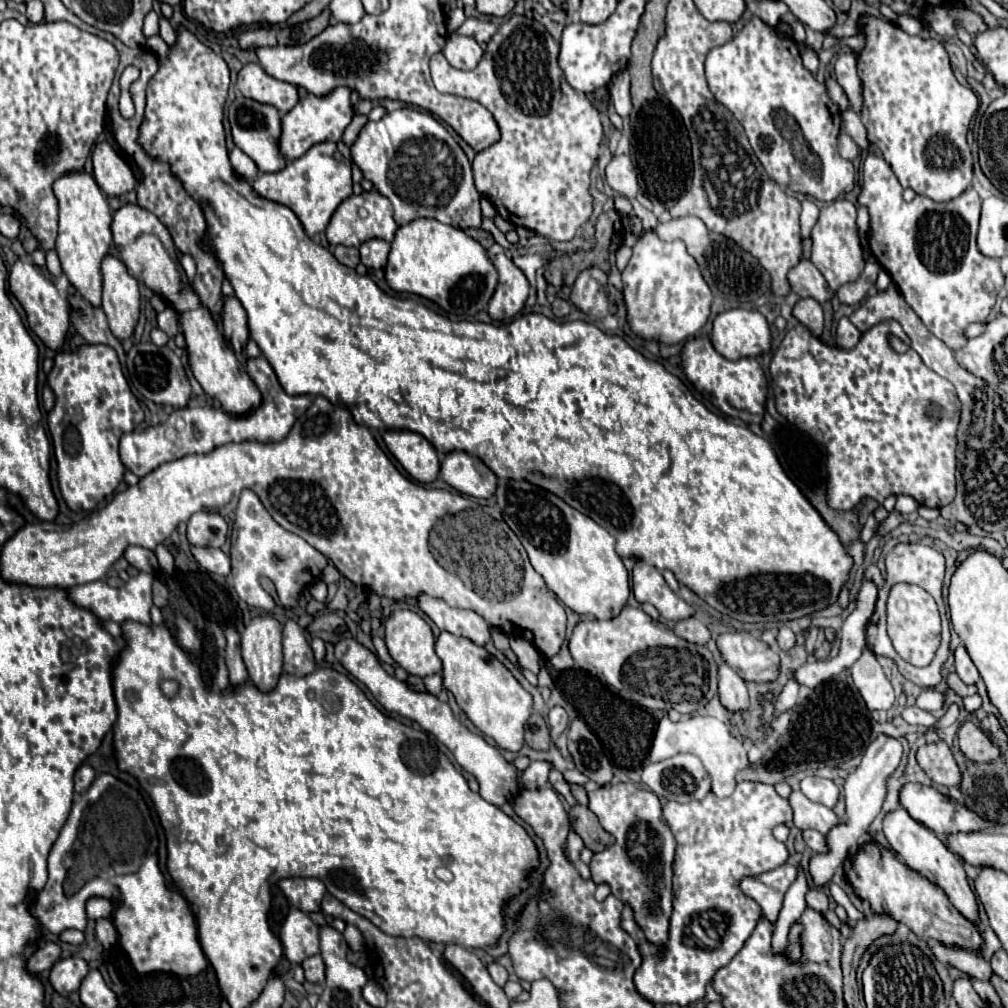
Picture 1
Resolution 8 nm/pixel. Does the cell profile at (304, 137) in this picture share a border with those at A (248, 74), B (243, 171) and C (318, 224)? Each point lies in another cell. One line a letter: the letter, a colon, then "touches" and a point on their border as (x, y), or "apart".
A: touches (291, 108)
B: apart
C: touches (309, 148)

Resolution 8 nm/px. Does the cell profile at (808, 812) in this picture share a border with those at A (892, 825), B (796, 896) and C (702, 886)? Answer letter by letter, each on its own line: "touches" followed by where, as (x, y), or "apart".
A: apart
B: apart
C: touches (791, 808)

